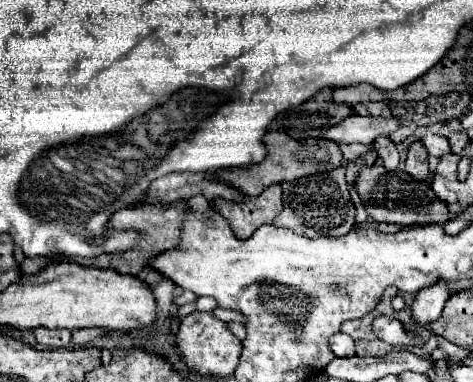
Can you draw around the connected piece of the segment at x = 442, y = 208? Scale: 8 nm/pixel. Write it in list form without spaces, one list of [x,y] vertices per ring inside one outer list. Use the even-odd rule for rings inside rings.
[[[381,163],[367,167],[359,173],[355,187],[357,187],[357,193],[363,199],[367,213],[373,221],[411,227],[411,225],[429,225],[429,223],[443,225],[445,221],[451,219],[449,205],[445,205],[445,201],[441,201],[433,193],[433,189],[429,187],[429,179],[415,181],[413,177],[409,177],[409,173],[405,173],[403,167],[399,167],[395,171],[387,171]]]

